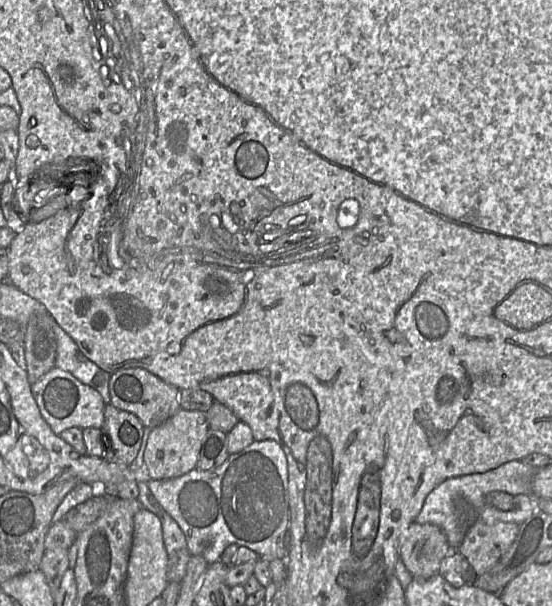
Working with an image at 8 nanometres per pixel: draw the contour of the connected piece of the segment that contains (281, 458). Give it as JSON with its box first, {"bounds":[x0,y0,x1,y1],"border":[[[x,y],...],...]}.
{"bounds":[146,440,289,565],"border":[[[254,440],[240,452],[229,454],[228,458],[220,466],[214,469],[200,470],[196,467],[177,478],[163,480],[149,479],[146,483],[161,507],[176,521],[183,531],[187,542],[187,550],[191,556],[202,556],[209,565],[220,560],[221,554],[227,546],[236,544],[253,550],[259,555],[260,559],[286,559],[288,554],[289,530],[288,465],[284,451],[274,440]]]}

